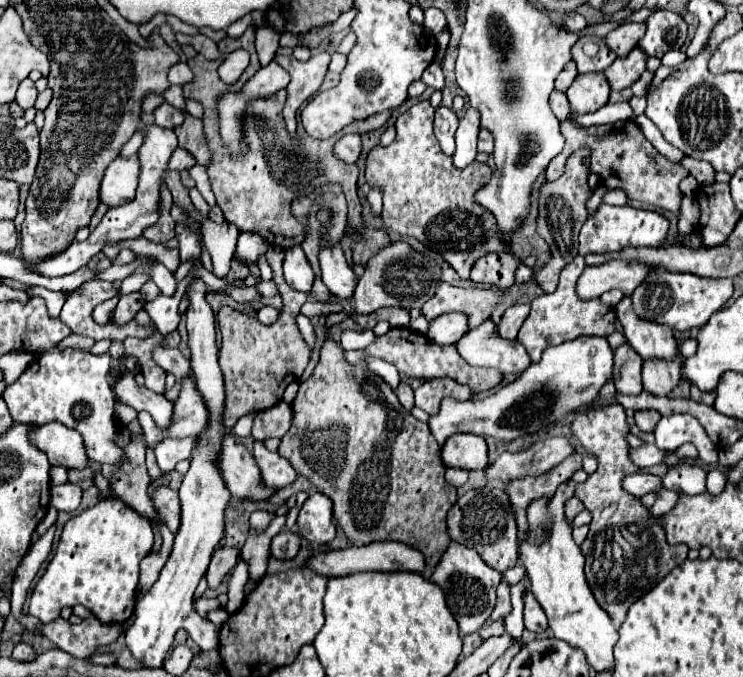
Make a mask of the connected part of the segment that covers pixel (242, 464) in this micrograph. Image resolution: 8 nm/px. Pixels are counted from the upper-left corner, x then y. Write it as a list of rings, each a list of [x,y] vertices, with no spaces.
[[[232,435],[222,437],[222,449],[216,463],[232,499],[262,501],[274,493],[258,483],[260,475],[252,453],[244,445],[236,443]]]

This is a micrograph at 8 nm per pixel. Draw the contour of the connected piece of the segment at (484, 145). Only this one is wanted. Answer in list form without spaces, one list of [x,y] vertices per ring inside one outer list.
[[[486,127],[480,129],[480,139],[478,139],[478,151],[484,151],[484,153],[492,153],[494,149],[494,139],[490,135],[490,131]]]

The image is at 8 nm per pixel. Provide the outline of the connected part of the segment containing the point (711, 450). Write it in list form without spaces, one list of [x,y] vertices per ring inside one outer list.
[[[668,415],[662,417],[654,429],[656,447],[676,451],[682,443],[690,441],[700,453],[700,461],[712,465],[718,461],[718,447],[708,439],[702,425],[692,415]]]

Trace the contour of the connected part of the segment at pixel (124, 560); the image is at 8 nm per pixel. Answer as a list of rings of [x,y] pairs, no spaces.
[[[102,499],[64,525],[56,555],[30,595],[28,613],[50,623],[64,607],[84,605],[102,623],[124,623],[136,605],[138,565],[152,551],[152,543],[152,525],[146,517],[124,507],[124,501]]]

